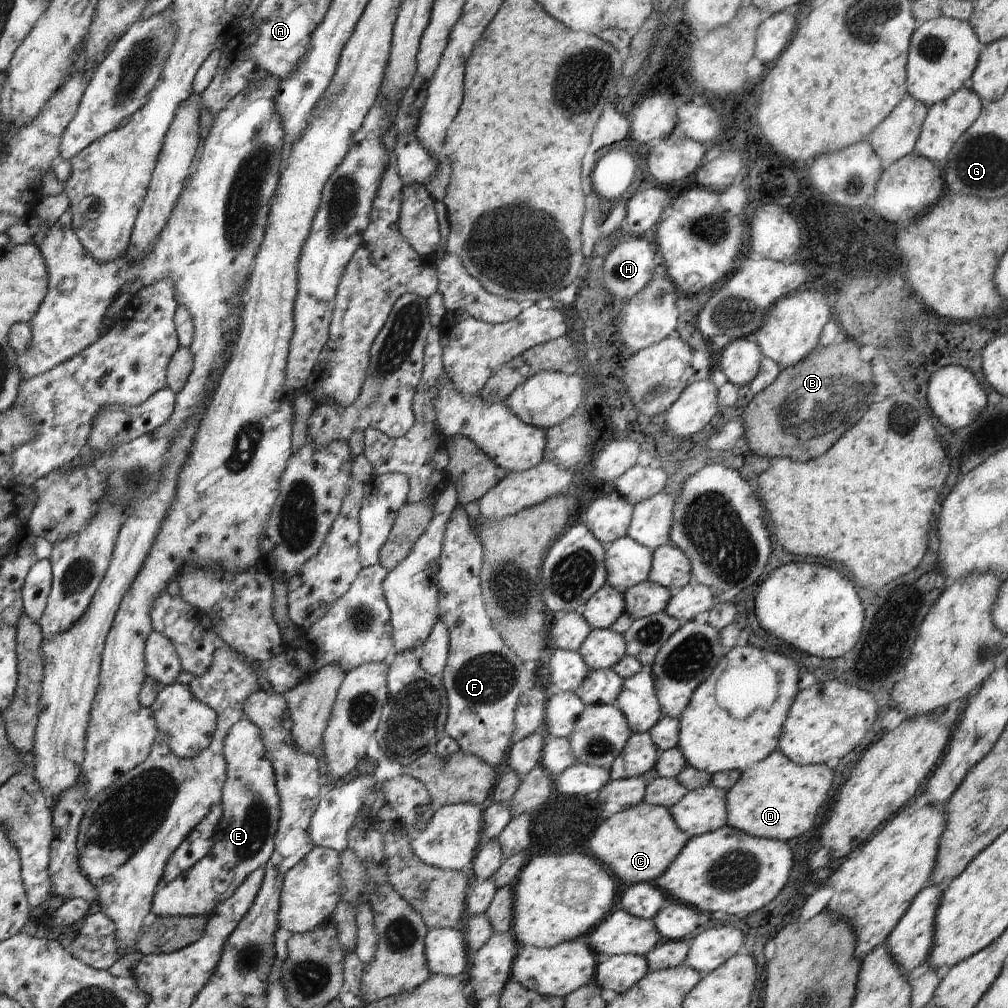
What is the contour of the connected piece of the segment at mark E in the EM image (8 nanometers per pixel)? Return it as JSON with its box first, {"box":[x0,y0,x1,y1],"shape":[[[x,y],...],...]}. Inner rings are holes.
{"box":[151,718,280,917],"shape":[[[246,718],[232,725],[223,740],[222,756],[226,761],[226,780],[222,787],[223,815],[212,837],[211,851],[178,878],[161,885],[154,893],[151,911],[158,917],[207,917],[217,904],[230,898],[243,880],[257,868],[264,867],[275,851],[275,836],[279,825],[280,801],[275,783],[275,772],[265,755],[265,744],[260,729]]]}

